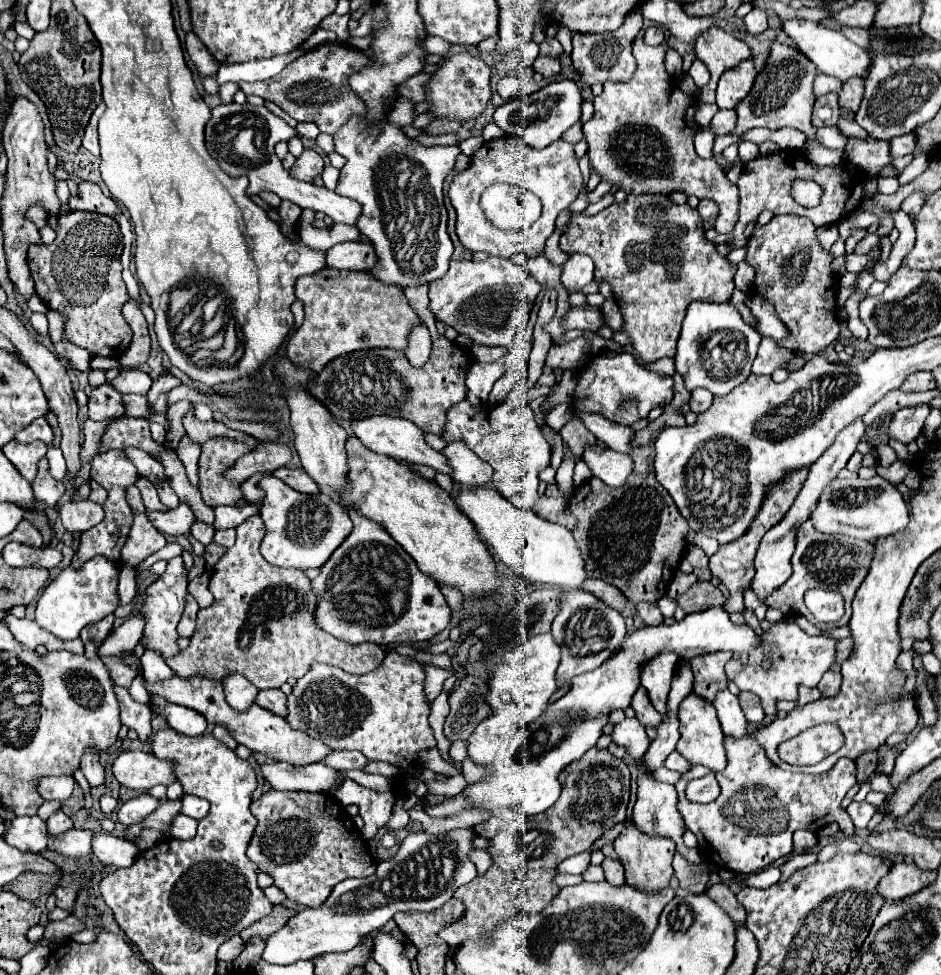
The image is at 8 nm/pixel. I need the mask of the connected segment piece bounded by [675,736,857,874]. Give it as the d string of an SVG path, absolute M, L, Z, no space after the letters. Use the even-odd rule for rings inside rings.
M751 736L725 738L725 750L727 768L717 774L721 794L715 802L693 804L685 798L687 780L701 778L709 772L703 766L693 766L691 772L683 774L683 778L675 784L679 792L679 812L683 814L687 828L697 836L699 854L705 862L737 874L755 874L757 870L763 870L775 860L791 854L791 838L799 828L811 828L817 832L829 822L837 822L845 835L855 836L852 820L847 810L841 808L841 800L857 782L853 760L841 758L829 772L813 776L785 772L771 764L763 746ZM725 802L735 802L735 822L723 816Z

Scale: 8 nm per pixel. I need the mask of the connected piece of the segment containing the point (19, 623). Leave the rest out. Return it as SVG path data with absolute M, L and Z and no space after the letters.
M7 614L5 622L7 622L7 628L11 630L11 634L23 646L35 648L35 646L43 644L47 650L69 650L73 654L83 654L83 642L81 642L81 638L67 640L67 642L59 640L59 638L47 634L43 628L39 628L37 622L27 620L27 618L15 618L13 614Z

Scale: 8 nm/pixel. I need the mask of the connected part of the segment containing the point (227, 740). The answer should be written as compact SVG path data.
M216 725L212 735L232 750L235 750L238 746L237 742L231 737L229 732L223 728L223 726Z

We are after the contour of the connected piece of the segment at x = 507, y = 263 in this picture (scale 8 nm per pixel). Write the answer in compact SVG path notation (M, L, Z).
M485 258L481 262L475 260L457 260L451 262L449 272L429 284L429 308L435 314L437 320L443 324L451 324L459 334L469 336L473 342L483 344L483 346L511 346L515 334L519 328L523 328L529 320L531 308L535 304L537 294L541 292L541 284L527 272L525 266L519 266L511 262L509 258Z

